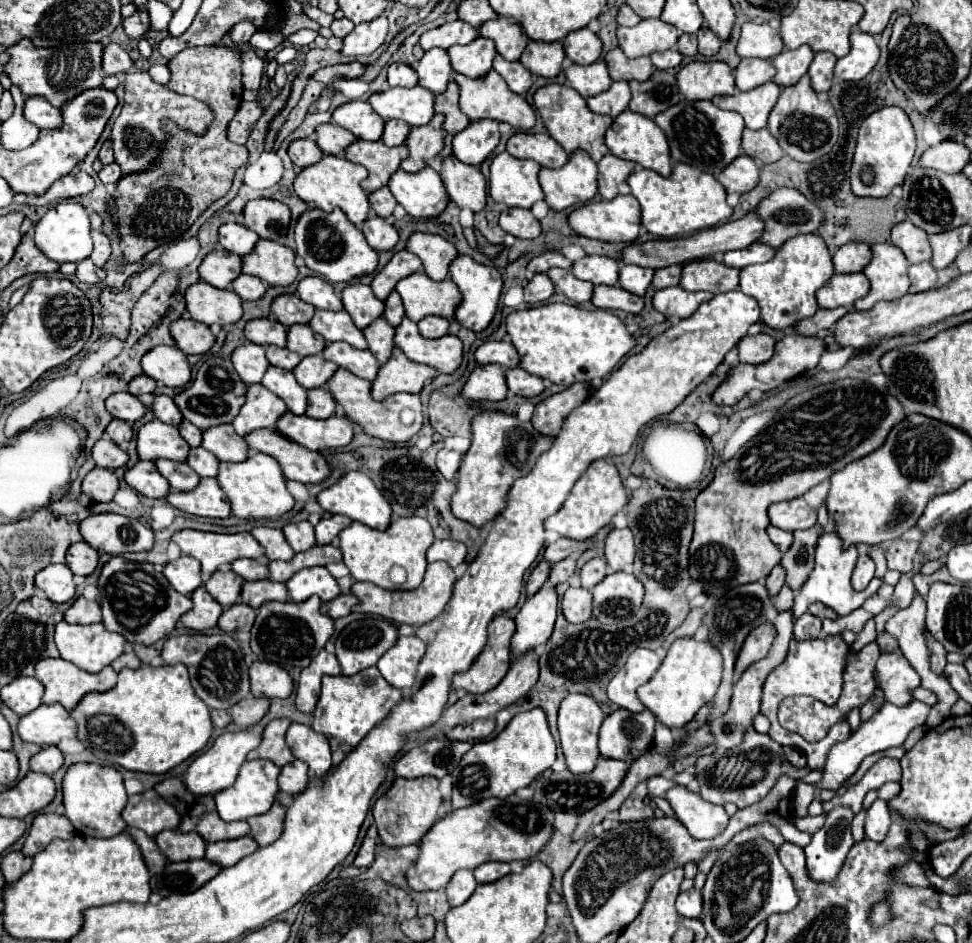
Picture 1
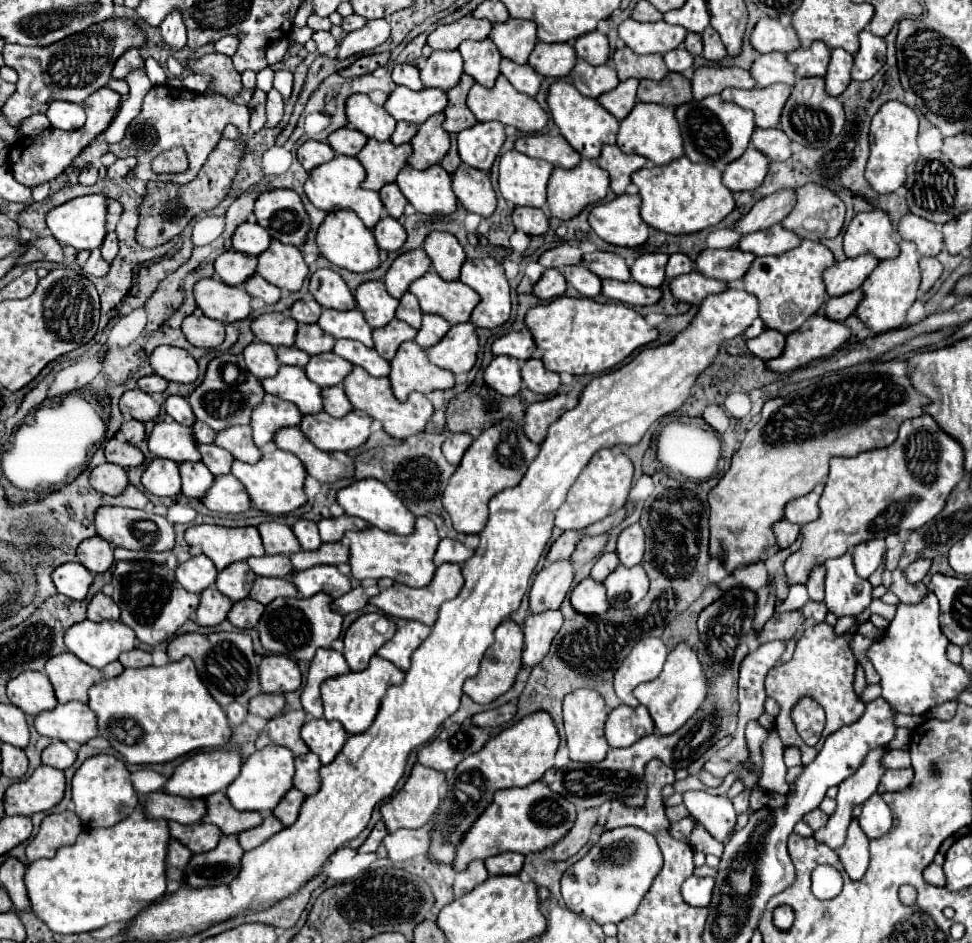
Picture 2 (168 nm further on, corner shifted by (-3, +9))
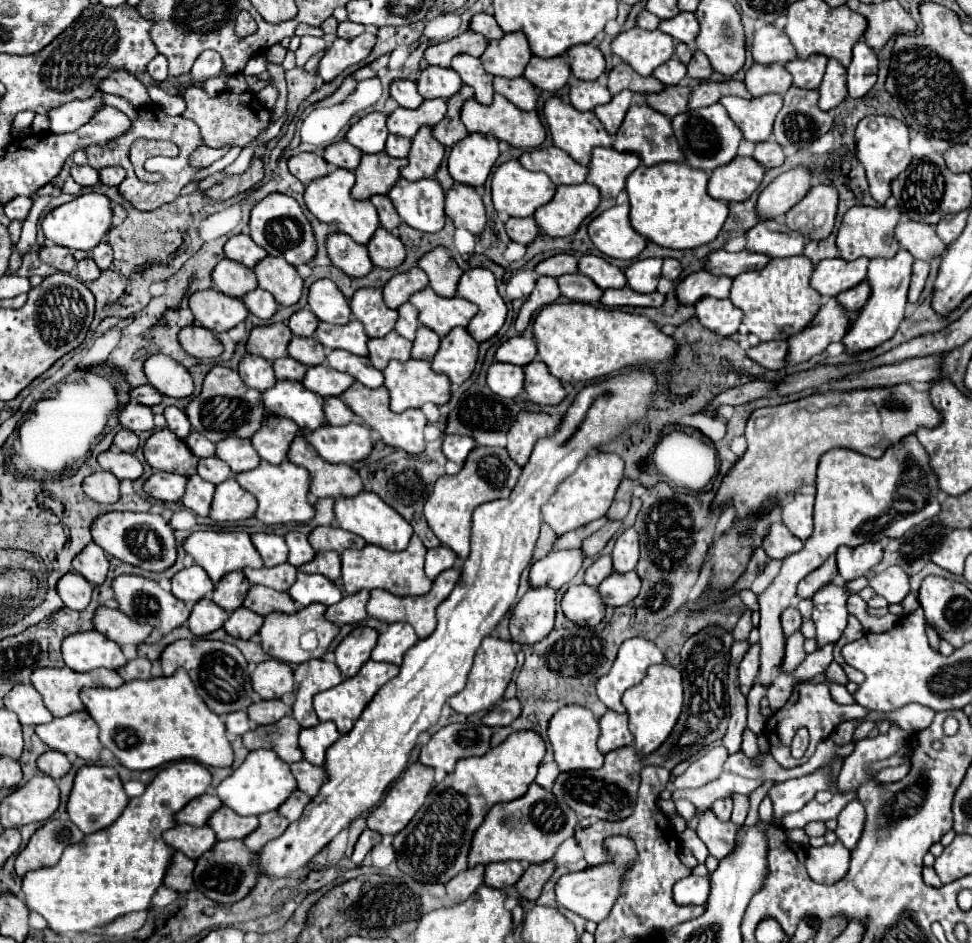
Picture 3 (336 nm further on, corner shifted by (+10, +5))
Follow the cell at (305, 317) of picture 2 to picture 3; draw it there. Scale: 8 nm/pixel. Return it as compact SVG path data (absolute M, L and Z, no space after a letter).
M300 309L288 319L288 327L298 337L310 337L318 327L318 317L308 309Z

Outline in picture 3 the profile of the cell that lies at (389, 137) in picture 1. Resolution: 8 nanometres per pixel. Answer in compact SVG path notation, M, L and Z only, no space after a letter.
M394 133L388 135L386 139L386 149L384 149L390 157L406 157L410 151L410 139L408 137L398 137Z

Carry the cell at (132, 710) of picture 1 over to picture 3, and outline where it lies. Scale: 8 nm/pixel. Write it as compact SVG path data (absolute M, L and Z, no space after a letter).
M176 669L170 677L152 677L152 679L138 679L128 681L118 689L106 687L86 687L80 691L80 699L86 711L100 727L100 741L106 749L114 753L114 757L126 767L136 771L146 771L160 767L170 761L178 759L194 759L208 767L228 767L232 765L232 747L224 735L224 721L220 715L212 713L202 697L196 693L190 675L184 669Z

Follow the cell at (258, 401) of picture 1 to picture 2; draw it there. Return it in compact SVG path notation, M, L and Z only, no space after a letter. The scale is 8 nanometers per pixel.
M265 395L263 405L255 407L255 413L251 419L255 445L263 449L265 445L273 443L273 437L279 429L295 427L301 423L301 419L303 419L303 413L295 405L275 395Z

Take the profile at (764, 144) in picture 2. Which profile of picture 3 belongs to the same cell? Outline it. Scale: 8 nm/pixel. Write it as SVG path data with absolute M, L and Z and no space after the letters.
M764 141L764 143L756 143L754 155L752 155L760 165L764 167L780 167L784 163L784 153L782 147L776 141Z

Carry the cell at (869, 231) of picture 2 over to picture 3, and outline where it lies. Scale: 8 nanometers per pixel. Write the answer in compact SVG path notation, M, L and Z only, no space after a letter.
M852 207L844 215L842 225L838 229L838 235L836 235L836 247L838 247L840 257L846 261L854 261L858 257L868 257L868 259L894 257L896 251L900 249L896 237L894 237L894 227L898 223L898 217L900 217L898 207L894 207L894 209L888 209L888 207Z

